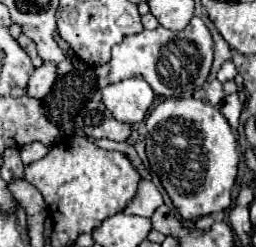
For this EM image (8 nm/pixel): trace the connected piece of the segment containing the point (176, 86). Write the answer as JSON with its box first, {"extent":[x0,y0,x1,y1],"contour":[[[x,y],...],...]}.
{"extent":[108,17,212,97],"contour":[[[192,17],[182,31],[170,31],[164,27],[154,31],[144,29],[142,33],[124,37],[122,43],[114,45],[108,81],[118,83],[122,79],[138,77],[144,79],[160,97],[186,97],[192,95],[194,89],[200,89],[208,79],[212,47],[212,35],[200,17]]]}

